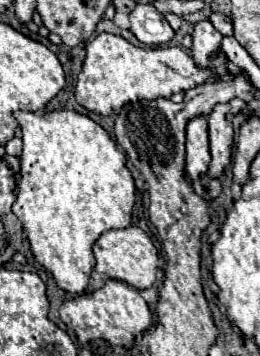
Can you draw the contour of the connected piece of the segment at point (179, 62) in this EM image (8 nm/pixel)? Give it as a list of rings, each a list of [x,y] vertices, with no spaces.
[[[97,34],[85,44],[87,56],[83,62],[83,70],[77,78],[75,98],[89,112],[107,116],[117,112],[127,102],[135,100],[153,100],[153,98],[169,98],[175,92],[187,92],[215,76],[211,68],[199,68],[191,54],[183,48],[163,46],[163,48],[137,48],[131,46],[125,38],[115,34]]]

